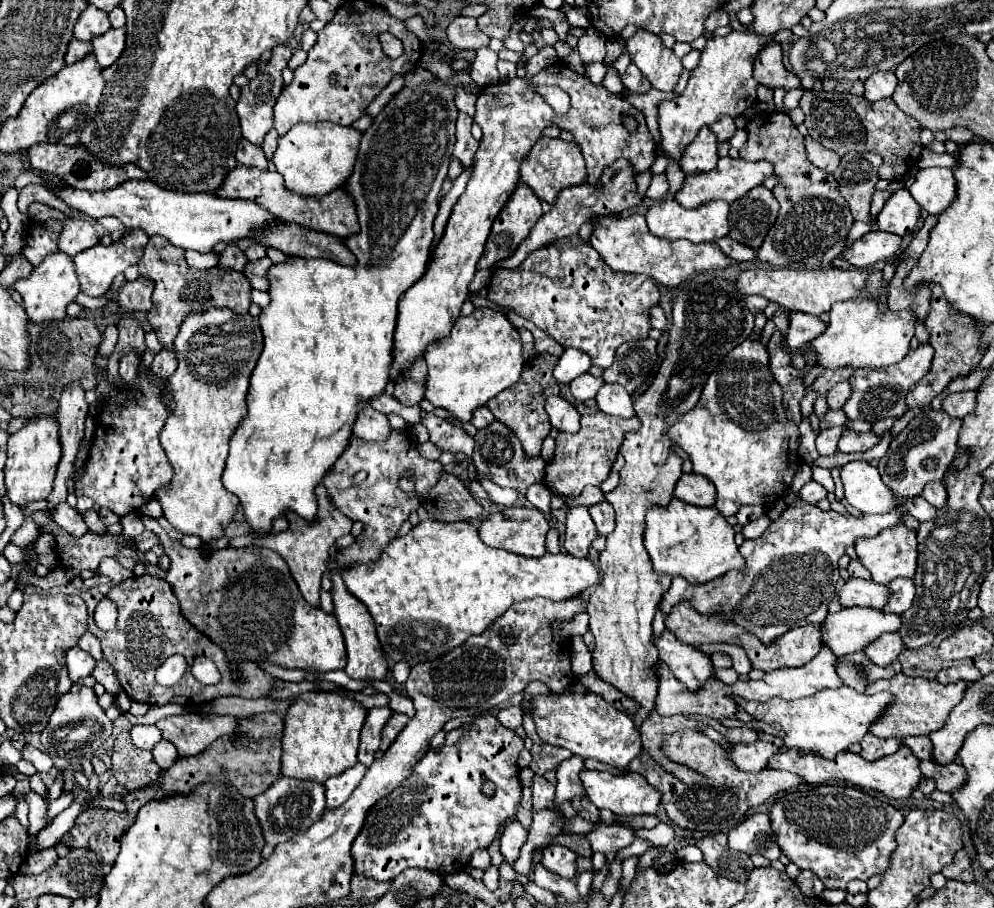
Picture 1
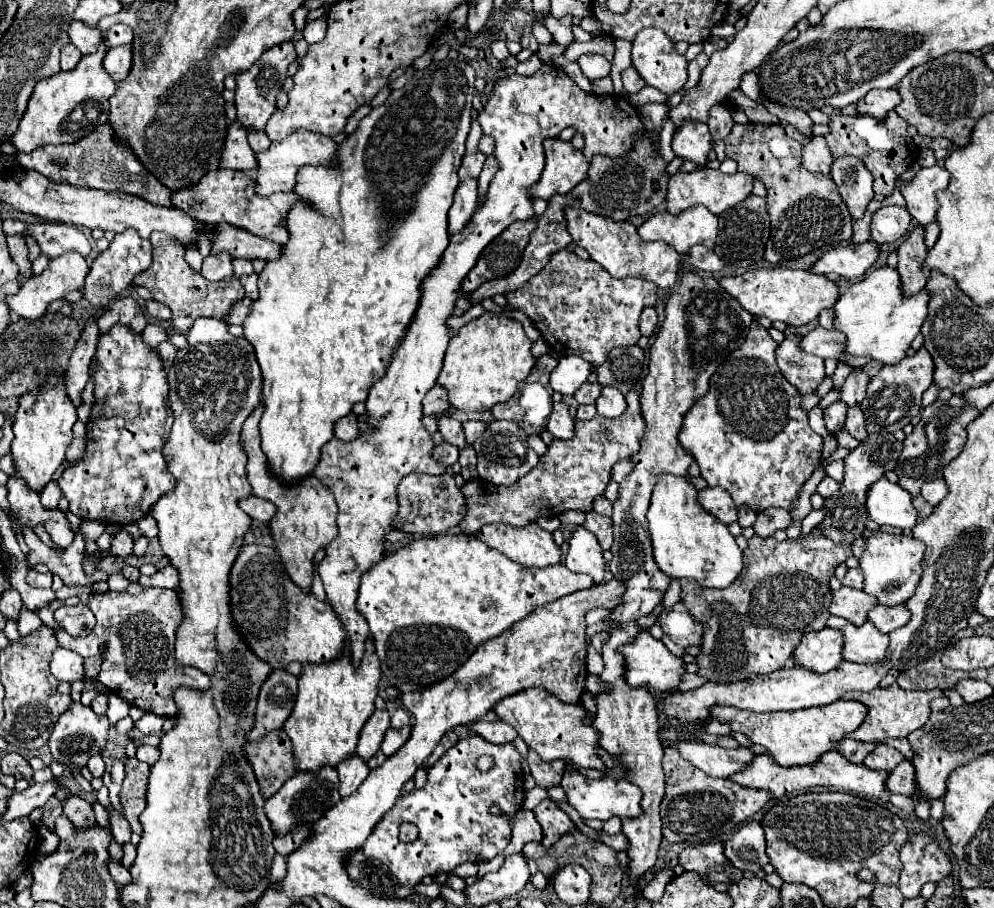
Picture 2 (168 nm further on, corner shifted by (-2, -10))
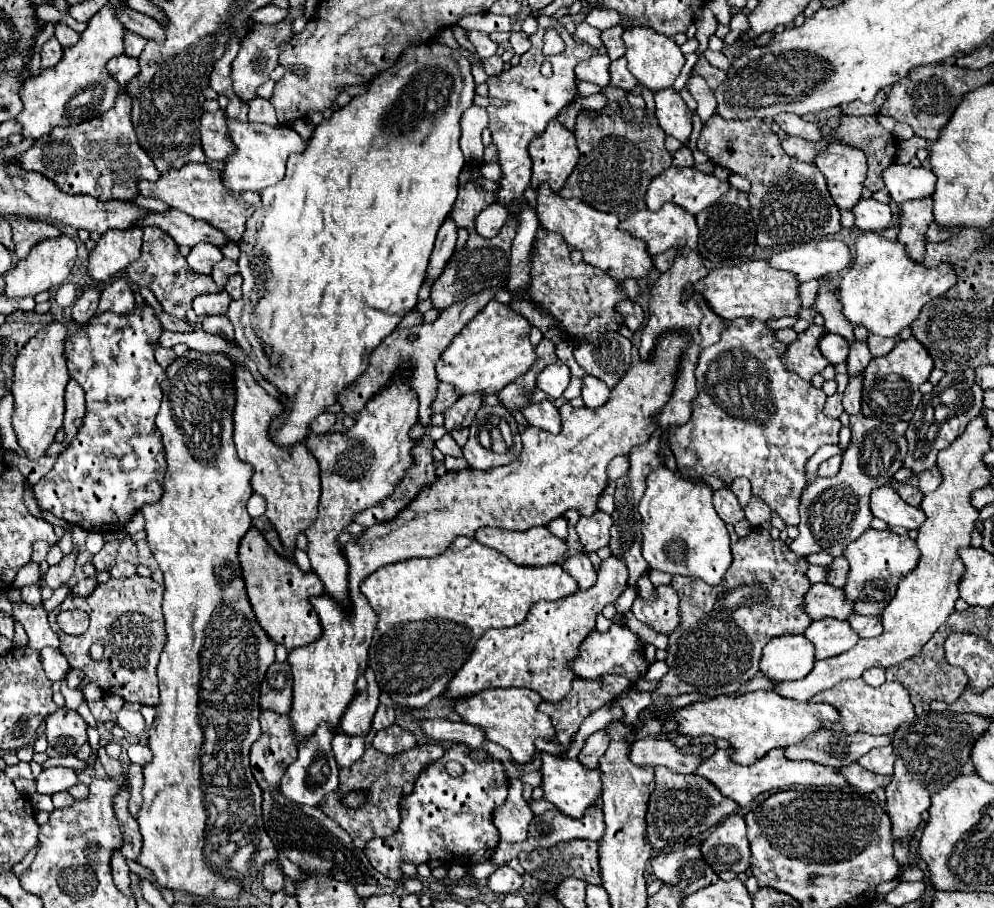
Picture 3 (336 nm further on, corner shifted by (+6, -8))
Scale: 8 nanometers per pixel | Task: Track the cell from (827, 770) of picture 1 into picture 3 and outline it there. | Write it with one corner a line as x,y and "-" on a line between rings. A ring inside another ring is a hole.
718,749
710,759
704,759
702,765
694,771
694,775
700,775
702,779
710,781
726,799
732,799
736,805
746,807
750,805
758,795
766,791
786,791
790,785
804,785
804,787
822,787
822,785
836,785
842,787
846,781
840,777
840,773
832,767
818,765
812,761
788,761
782,753
782,749
772,749
762,757
762,761
756,761
754,765
738,765
730,757
728,749

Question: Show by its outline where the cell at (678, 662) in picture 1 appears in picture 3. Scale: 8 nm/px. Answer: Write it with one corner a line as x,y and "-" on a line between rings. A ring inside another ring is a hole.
614,623
606,633
598,633
592,631
580,645
578,649
578,657
574,657
574,661
570,663
570,669
574,671
576,677
592,681
604,673
614,673
614,675
624,675
630,681
640,681
644,679
644,673
648,671
648,661
644,657
642,651
642,643
638,639
638,635
634,635
630,629
626,629
624,625

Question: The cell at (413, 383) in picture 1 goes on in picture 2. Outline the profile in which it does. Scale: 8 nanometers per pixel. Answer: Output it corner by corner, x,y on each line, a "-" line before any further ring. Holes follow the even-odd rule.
432,387
428,393
426,393
426,397
424,397
424,401
422,401
422,411
424,411
424,415
434,415
434,413
442,413
442,411
446,411
450,405
448,405
448,399
446,399
446,391
442,389
442,387

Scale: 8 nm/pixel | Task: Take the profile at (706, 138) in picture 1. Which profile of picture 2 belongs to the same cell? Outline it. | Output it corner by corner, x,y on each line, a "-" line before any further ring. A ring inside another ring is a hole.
686,121
678,133
674,133
672,151
684,161
692,161
698,167
706,167
708,153
712,149
712,139
706,123

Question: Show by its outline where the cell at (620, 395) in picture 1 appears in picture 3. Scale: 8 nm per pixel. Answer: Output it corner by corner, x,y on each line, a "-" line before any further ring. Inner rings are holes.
586,375
582,379
582,399
584,399
584,405
590,407
590,409
596,409
600,405
604,405
610,397
610,389
608,385
602,385
602,381
598,381
596,377
590,377

